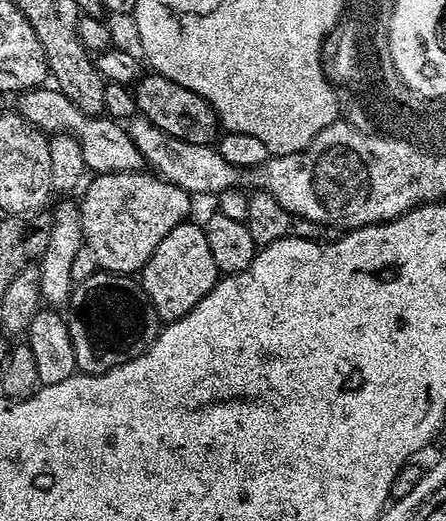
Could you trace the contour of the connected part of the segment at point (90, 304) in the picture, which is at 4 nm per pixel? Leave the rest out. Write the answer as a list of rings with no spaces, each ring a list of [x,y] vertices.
[[[99,271],[93,273],[88,279],[77,282],[71,292],[64,318],[70,329],[75,363],[77,368],[86,375],[107,373],[136,359],[150,348],[150,344],[158,338],[160,332],[158,312],[152,307],[148,295],[133,276],[124,273]]]

